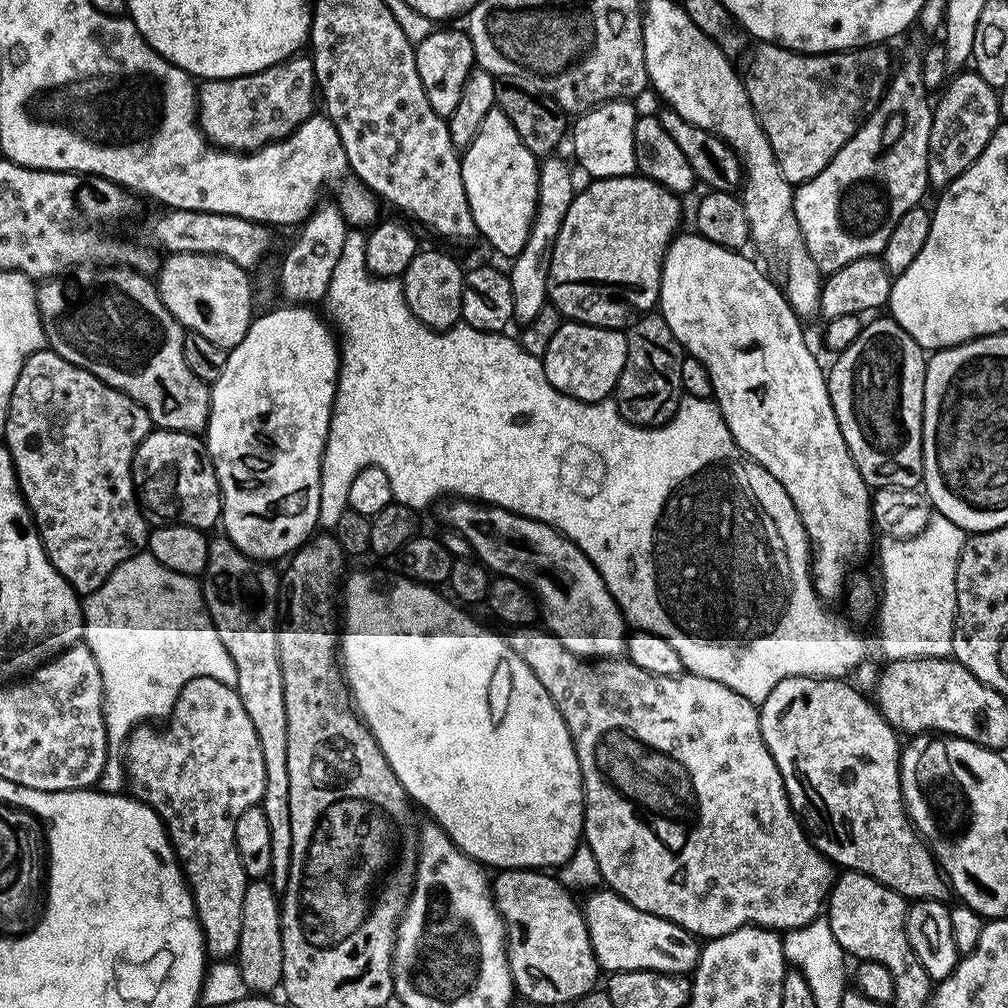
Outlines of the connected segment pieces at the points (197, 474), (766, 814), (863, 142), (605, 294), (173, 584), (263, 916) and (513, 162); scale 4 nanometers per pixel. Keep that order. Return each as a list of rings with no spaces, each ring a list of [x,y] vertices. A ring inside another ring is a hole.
[[[153,430],[144,437],[144,441],[136,448],[132,459],[132,487],[136,489],[136,503],[144,514],[149,525],[185,524],[201,530],[217,527],[222,516],[220,483],[212,461],[208,459],[205,441],[191,432],[169,432]]]
[[[516,626],[509,632],[512,633],[507,633],[506,639],[510,650],[514,650],[514,654],[518,654],[518,658],[522,658],[522,662],[526,662],[526,666],[530,666],[530,670],[534,670],[534,678],[538,678],[538,682],[542,682],[542,686],[546,686],[546,694],[550,694],[554,706],[558,706],[558,710],[562,714],[562,718],[566,722],[566,726],[572,735],[574,750],[578,754],[578,766],[582,770],[582,782],[584,783],[584,835],[582,840],[586,847],[590,850],[594,850],[594,858],[598,858],[600,879],[611,891],[617,892],[622,898],[626,898],[626,902],[638,906],[638,910],[666,918],[670,922],[682,926],[686,931],[692,933],[692,935],[697,938],[715,938],[722,934],[730,934],[734,930],[745,928],[747,924],[757,924],[759,928],[770,928],[773,930],[801,928],[821,915],[828,898],[828,893],[831,892],[834,883],[834,865],[828,857],[816,849],[816,845],[812,843],[800,817],[796,815],[796,811],[792,808],[791,802],[788,801],[788,791],[782,782],[782,774],[778,770],[778,766],[774,762],[774,758],[762,738],[760,710],[757,705],[751,704],[746,698],[742,698],[742,694],[730,690],[730,686],[722,686],[722,682],[714,682],[710,678],[702,678],[701,676],[691,674],[655,676],[646,670],[642,670],[638,666],[634,666],[631,660],[627,658],[588,659],[579,656],[570,650],[566,650],[566,646],[562,646],[562,642],[558,637],[556,637],[553,632],[549,632],[547,627],[544,626]]]
[[[917,51],[910,53],[901,64],[899,61],[898,67],[891,73],[888,86],[884,90],[884,96],[880,99],[878,107],[868,115],[868,119],[865,120],[860,129],[849,138],[846,146],[842,146],[842,150],[838,150],[838,154],[834,154],[834,158],[830,158],[826,170],[822,170],[813,180],[808,180],[804,184],[799,185],[792,193],[792,209],[798,218],[798,226],[802,230],[802,238],[806,242],[806,250],[821,273],[837,272],[839,268],[846,266],[851,260],[866,258],[867,256],[880,256],[884,251],[886,242],[890,242],[890,233],[894,231],[894,226],[898,226],[898,218],[902,218],[902,214],[906,214],[906,210],[917,207],[923,201],[920,199],[923,198],[924,191],[929,191],[928,147],[930,146],[933,105],[930,103],[930,100],[928,104],[927,96],[930,96],[930,89],[922,82],[922,62],[920,58],[921,53]]]
[[[639,174],[606,178],[605,180],[593,179],[584,189],[577,191],[570,202],[570,210],[566,210],[566,218],[562,218],[562,230],[558,230],[558,238],[554,242],[554,250],[550,254],[550,274],[548,275],[548,299],[557,308],[561,317],[581,324],[593,324],[599,328],[623,329],[629,323],[628,308],[633,308],[633,313],[648,314],[657,307],[660,299],[660,271],[664,265],[664,255],[668,245],[677,235],[676,227],[680,224],[680,200],[677,193],[664,188],[658,182]]]
[[[147,550],[137,552],[118,565],[114,574],[110,574],[110,578],[106,578],[106,582],[102,582],[98,590],[83,597],[82,607],[82,643],[88,647],[90,654],[94,654],[94,662],[98,662],[98,674],[102,674],[108,758],[112,763],[110,788],[120,794],[126,788],[126,769],[123,763],[128,735],[140,724],[160,722],[171,716],[172,707],[176,704],[178,694],[182,694],[182,686],[186,686],[186,682],[194,678],[214,678],[235,688],[238,670],[234,670],[234,658],[226,654],[226,646],[222,646],[222,638],[218,638],[218,630],[210,618],[208,607],[204,604],[201,585],[191,576],[178,574],[162,566],[162,562],[158,562],[158,558],[154,558]]]
[[[249,879],[242,898],[242,934],[238,938],[235,962],[242,970],[249,993],[272,994],[282,984],[282,922],[280,921],[281,897],[267,879]]]
[[[498,107],[492,108],[482,118],[482,126],[478,126],[478,134],[463,149],[460,162],[462,186],[466,186],[466,198],[470,202],[470,214],[476,223],[477,233],[496,252],[501,252],[505,258],[517,256],[526,246],[526,238],[530,238],[530,226],[536,213],[538,198],[538,157],[526,146],[522,146],[522,138],[518,138],[518,130],[510,123],[510,118],[502,114]]]

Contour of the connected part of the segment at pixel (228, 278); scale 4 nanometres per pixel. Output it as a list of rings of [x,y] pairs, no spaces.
[[[173,252],[163,257],[154,283],[160,301],[170,314],[189,332],[202,334],[218,346],[230,350],[246,338],[246,330],[254,319],[252,284],[242,266],[214,254]]]

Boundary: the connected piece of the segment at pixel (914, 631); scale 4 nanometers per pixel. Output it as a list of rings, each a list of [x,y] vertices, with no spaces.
[[[933,514],[926,522],[922,534],[905,540],[881,539],[880,576],[884,579],[884,592],[878,596],[878,611],[874,617],[876,624],[876,644],[885,661],[906,658],[942,658],[952,656],[952,635],[956,621],[956,571],[958,558],[964,549],[966,533],[963,528],[950,522],[950,518]]]

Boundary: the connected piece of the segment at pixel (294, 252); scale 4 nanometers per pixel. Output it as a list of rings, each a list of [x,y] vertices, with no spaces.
[[[335,203],[312,209],[308,219],[299,225],[296,241],[288,248],[280,264],[280,292],[292,306],[316,306],[327,297],[330,278],[338,258],[342,254],[342,242],[346,242],[350,225]]]

